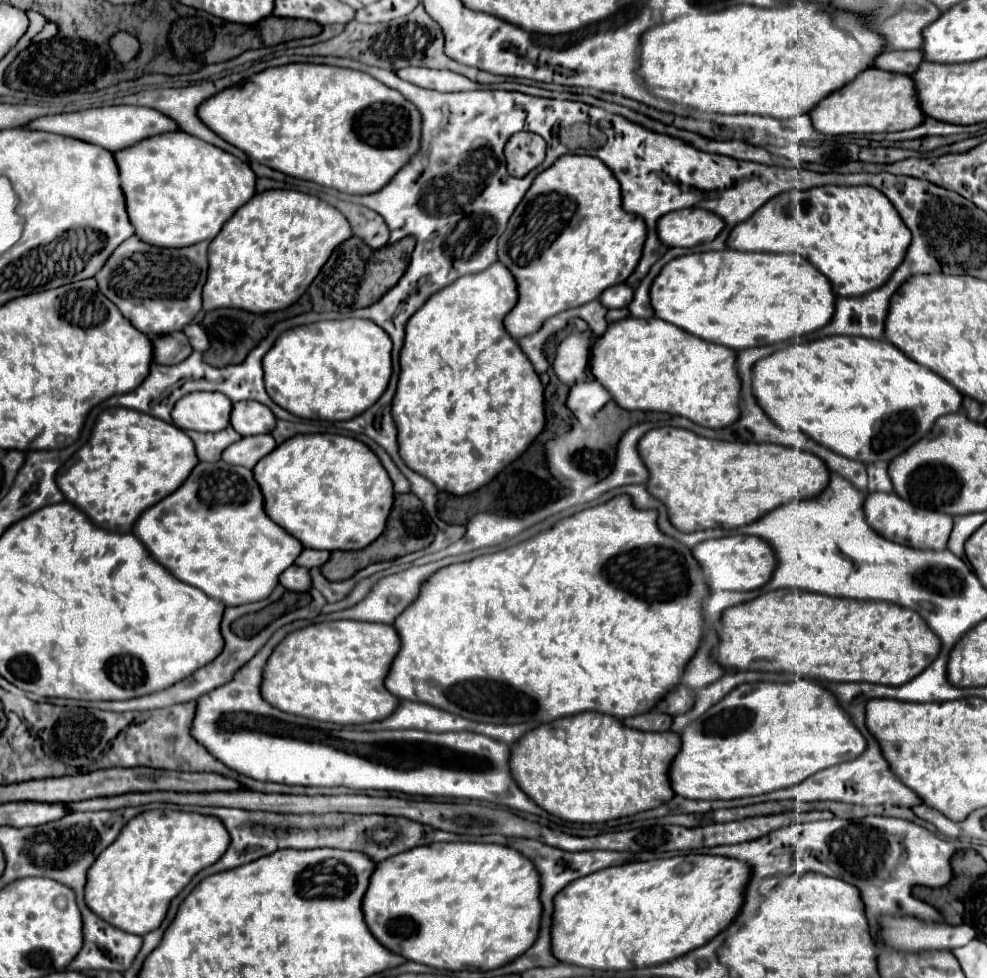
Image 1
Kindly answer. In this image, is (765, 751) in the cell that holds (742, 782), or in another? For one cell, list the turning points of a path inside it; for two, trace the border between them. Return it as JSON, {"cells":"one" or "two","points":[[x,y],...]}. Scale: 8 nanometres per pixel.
{"cells":"one","points":[[751,766]]}

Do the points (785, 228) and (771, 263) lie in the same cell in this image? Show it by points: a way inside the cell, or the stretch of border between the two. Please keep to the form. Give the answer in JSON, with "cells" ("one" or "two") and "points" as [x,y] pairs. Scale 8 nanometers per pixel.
{"cells":"two","points":[[727,247],[745,252],[800,254],[808,258],[809,262],[817,270],[820,270],[829,278],[835,294]]}

